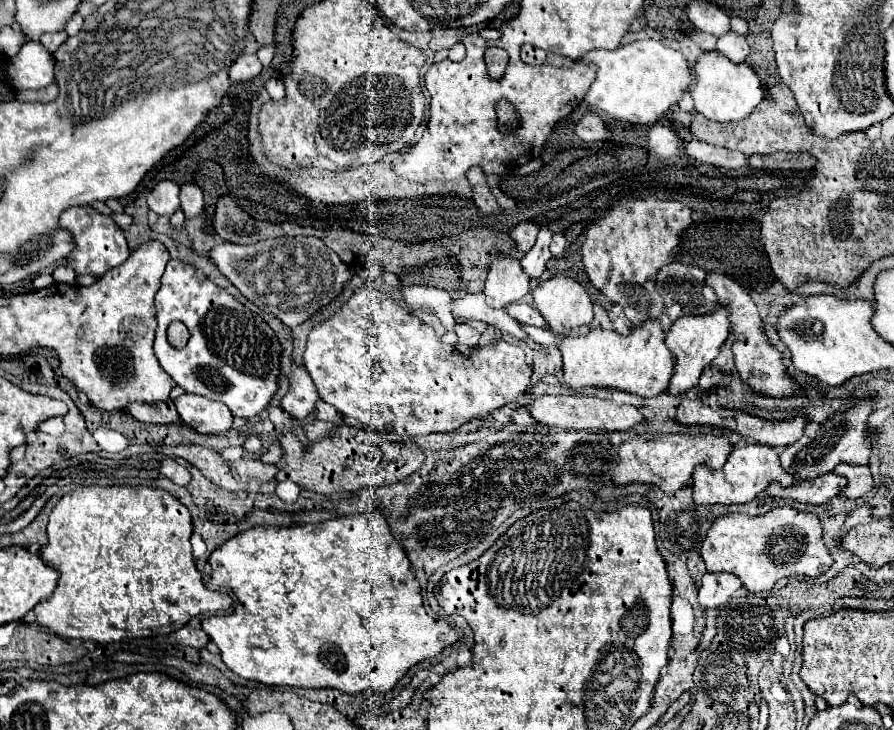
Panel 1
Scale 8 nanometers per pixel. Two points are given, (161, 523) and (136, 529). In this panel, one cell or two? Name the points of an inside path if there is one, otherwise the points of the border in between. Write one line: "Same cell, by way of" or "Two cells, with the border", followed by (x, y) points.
Same cell, by way of (149, 525)

